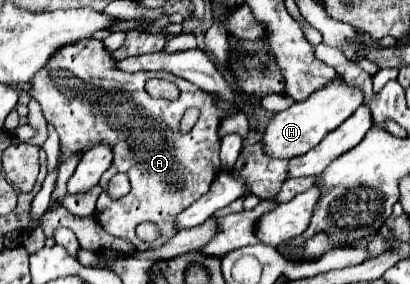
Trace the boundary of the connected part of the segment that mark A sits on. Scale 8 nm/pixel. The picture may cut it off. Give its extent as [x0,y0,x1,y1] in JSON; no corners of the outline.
[30,39,238,251]

